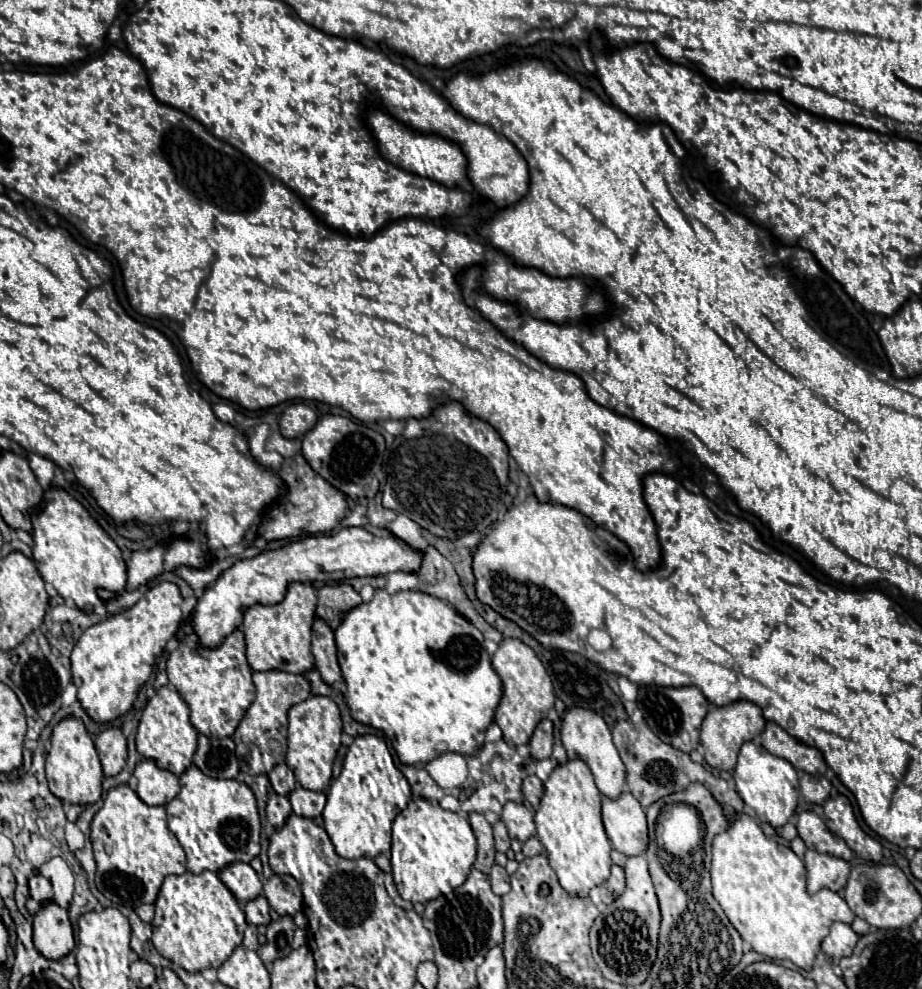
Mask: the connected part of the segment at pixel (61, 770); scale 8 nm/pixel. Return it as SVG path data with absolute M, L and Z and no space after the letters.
M65 717L53 727L51 735L51 749L47 753L45 761L47 769L47 781L51 793L55 793L59 799L69 803L95 803L101 797L101 781L103 781L103 767L93 743L93 737L85 729L83 721L79 717Z

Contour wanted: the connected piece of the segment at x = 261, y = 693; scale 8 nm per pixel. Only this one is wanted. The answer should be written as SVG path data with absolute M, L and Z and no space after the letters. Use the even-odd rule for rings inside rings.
M279 669L271 671L255 671L253 673L253 683L257 687L255 701L249 707L249 713L241 719L233 741L237 745L237 761L241 771L249 775L261 775L269 773L271 767L279 765L285 761L285 751L287 751L287 711L305 701L311 695L311 685L305 679L305 675L297 673L287 673Z

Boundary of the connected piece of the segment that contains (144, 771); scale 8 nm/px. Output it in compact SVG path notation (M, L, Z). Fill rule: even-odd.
M141 759L133 777L137 779L137 795L147 805L167 805L179 793L179 779L153 759Z

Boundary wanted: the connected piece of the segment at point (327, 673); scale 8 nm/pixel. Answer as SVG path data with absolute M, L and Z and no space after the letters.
M315 619L313 623L313 655L315 667L319 669L325 683L335 683L341 679L341 669L337 663L337 647L333 629L323 619Z

